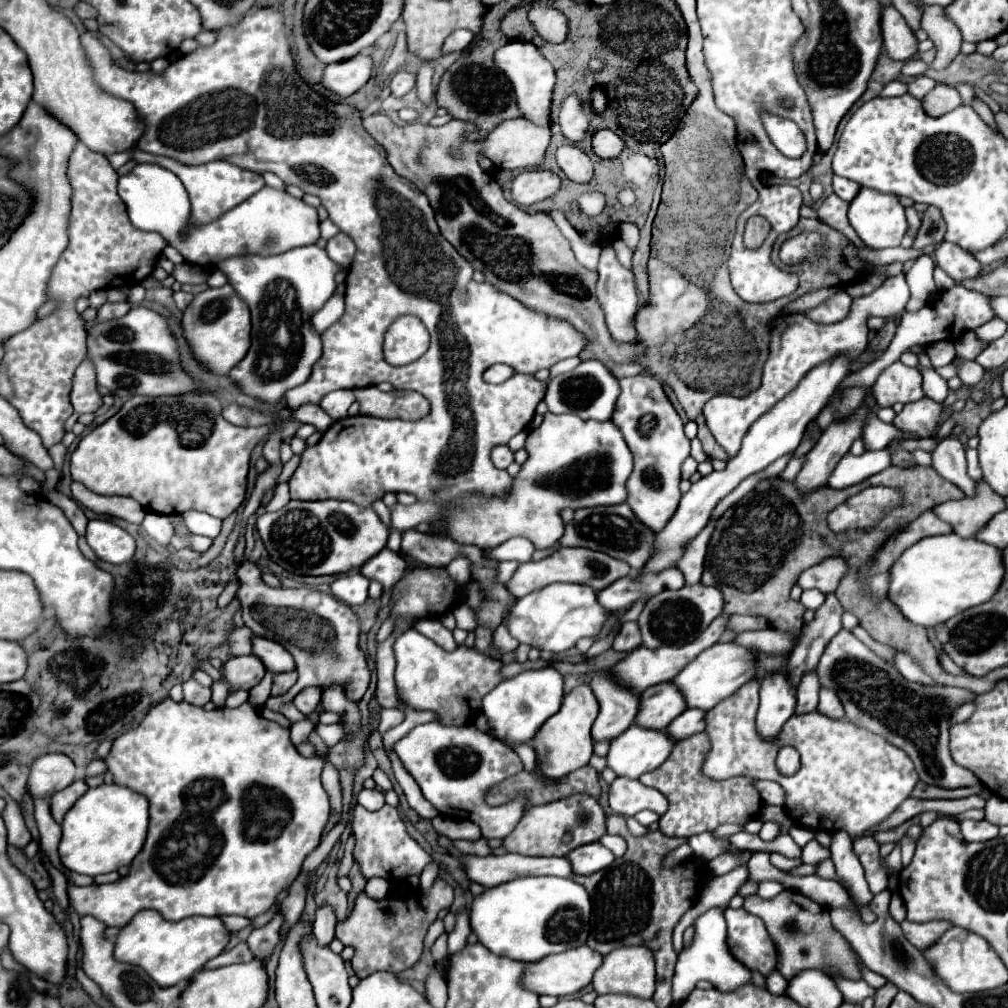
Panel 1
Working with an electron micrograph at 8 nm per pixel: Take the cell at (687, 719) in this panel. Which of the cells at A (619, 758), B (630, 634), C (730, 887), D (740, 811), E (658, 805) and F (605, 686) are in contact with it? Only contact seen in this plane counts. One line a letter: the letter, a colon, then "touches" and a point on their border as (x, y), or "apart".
A: touches (669, 736)
B: apart
C: apart
D: touches (689, 736)
E: apart
F: apart

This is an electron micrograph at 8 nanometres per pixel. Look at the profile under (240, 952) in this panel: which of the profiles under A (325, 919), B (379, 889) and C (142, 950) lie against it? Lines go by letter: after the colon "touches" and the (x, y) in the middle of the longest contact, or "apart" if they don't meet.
A: apart
B: apart
C: touches (214, 957)

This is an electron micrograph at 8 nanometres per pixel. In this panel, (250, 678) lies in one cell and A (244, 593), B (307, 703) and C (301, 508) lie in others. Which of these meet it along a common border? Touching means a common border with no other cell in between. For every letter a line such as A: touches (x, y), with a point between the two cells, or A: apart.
A: apart
B: apart
C: apart

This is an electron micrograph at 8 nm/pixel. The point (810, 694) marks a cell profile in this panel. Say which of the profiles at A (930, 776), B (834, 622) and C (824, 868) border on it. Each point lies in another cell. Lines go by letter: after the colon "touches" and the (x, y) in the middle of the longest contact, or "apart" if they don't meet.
A: touches (818, 679)
B: touches (802, 677)
C: apart

